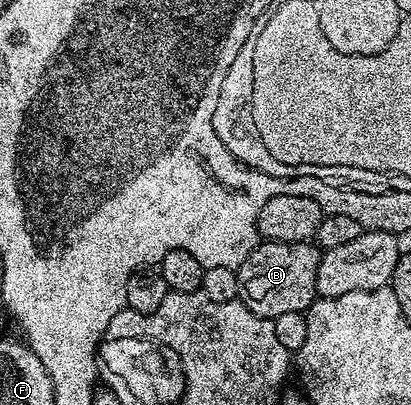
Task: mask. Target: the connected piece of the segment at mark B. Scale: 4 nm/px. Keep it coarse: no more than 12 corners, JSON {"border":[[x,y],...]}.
{"border":[[260,242],[239,299],[266,319],[315,302],[320,248]]}

